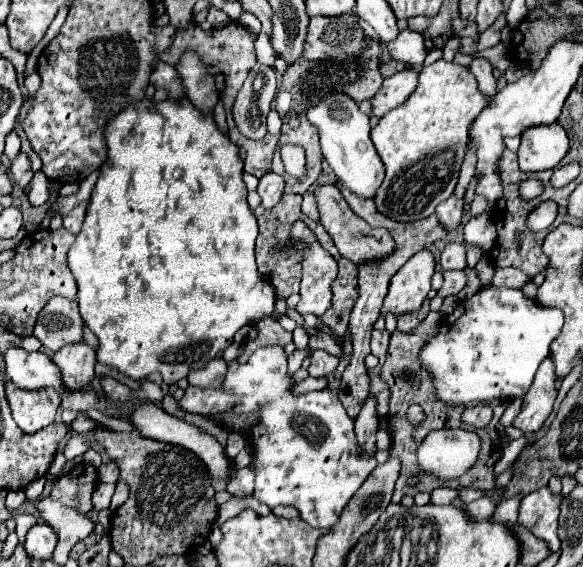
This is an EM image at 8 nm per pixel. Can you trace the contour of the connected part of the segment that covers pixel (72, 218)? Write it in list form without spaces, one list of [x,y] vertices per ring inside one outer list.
[[[87,202],[77,204],[69,214],[63,216],[63,226],[65,226],[69,232],[77,234],[77,232],[81,230],[81,224],[83,224],[83,218],[85,218],[85,210],[87,210]]]

